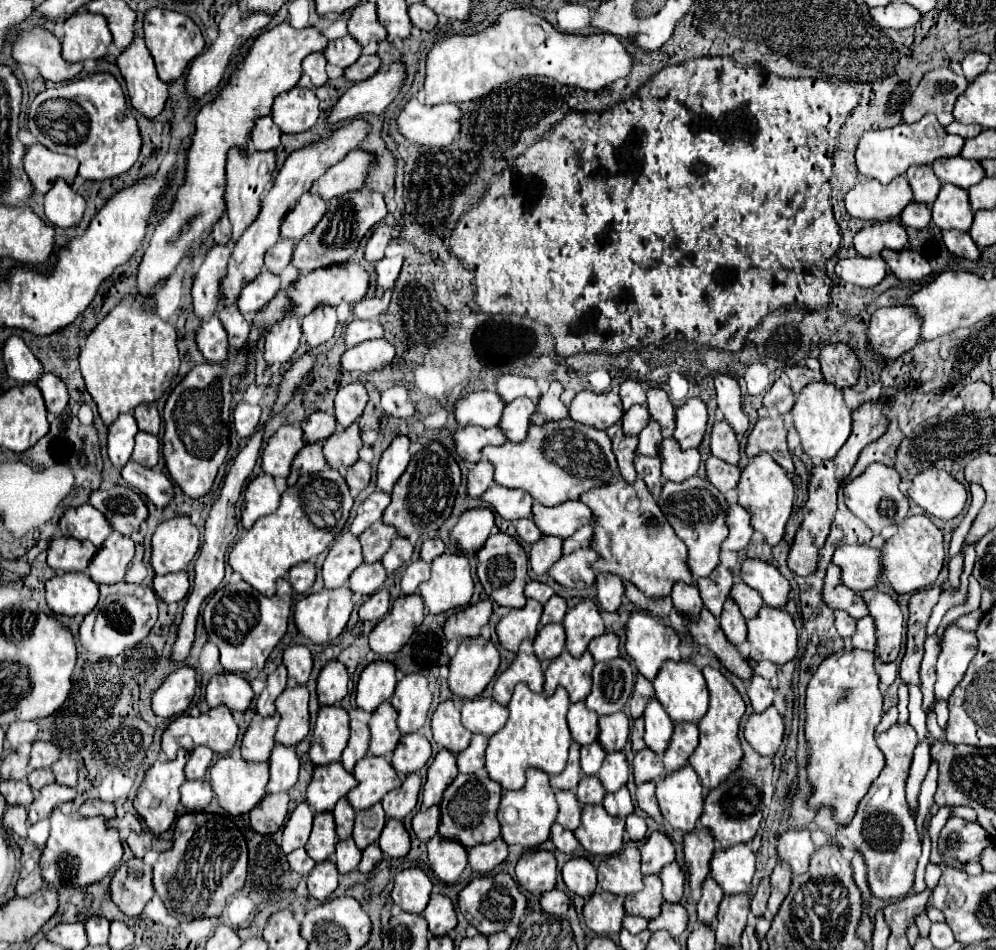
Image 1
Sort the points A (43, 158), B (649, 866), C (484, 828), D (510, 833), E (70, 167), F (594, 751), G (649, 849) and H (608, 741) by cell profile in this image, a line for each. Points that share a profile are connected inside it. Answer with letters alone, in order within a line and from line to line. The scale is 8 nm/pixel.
A E
B G
C
D
F
H

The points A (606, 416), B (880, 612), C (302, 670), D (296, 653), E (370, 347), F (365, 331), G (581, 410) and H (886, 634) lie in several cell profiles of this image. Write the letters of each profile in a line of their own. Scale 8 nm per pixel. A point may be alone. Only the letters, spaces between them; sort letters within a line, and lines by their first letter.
A G
B H
C D
E
F

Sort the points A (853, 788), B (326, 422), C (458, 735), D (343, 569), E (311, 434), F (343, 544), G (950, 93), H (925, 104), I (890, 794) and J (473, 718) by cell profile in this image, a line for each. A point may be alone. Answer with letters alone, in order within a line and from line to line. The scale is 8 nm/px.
A
B E
C
D F
G H
I
J

